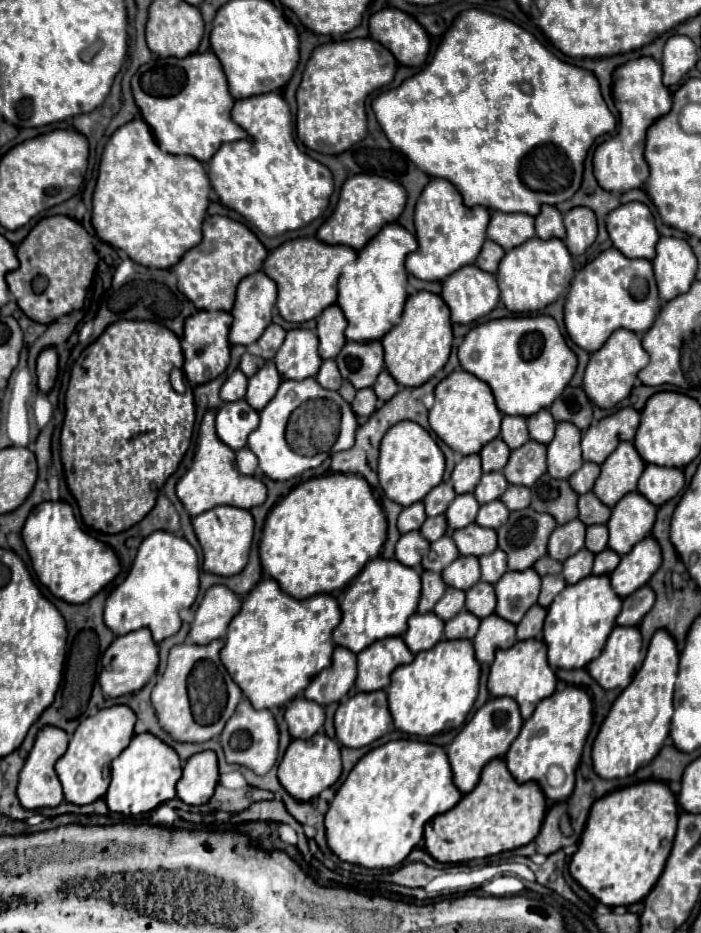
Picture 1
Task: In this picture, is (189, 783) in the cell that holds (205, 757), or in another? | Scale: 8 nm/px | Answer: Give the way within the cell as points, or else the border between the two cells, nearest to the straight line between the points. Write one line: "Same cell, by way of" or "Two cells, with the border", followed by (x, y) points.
Same cell, by way of (191, 769)

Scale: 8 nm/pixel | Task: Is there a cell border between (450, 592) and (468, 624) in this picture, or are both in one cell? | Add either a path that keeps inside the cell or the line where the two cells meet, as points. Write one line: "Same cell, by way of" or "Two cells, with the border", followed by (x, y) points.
Two cells, with the border (445, 622), (455, 617), (455, 615), (458, 615), (459, 611), (462, 611), (465, 608)

